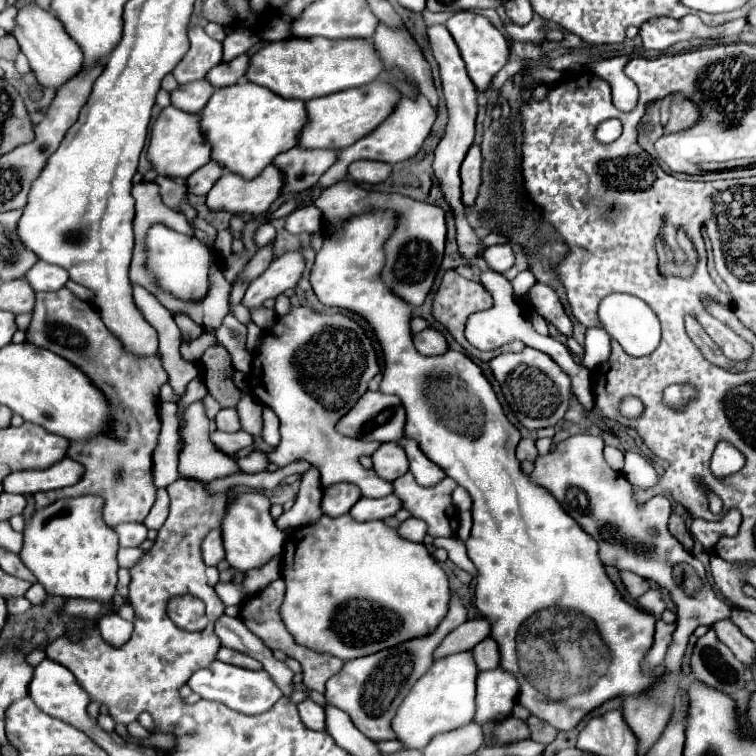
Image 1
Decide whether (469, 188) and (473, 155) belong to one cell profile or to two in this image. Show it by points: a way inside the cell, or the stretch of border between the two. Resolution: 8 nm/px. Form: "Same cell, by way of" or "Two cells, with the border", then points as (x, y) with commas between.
Same cell, by way of (466, 172)

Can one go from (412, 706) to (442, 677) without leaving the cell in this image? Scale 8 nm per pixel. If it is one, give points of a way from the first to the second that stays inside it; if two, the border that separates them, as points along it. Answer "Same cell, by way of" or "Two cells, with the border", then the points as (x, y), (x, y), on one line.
Same cell, by way of (430, 696)

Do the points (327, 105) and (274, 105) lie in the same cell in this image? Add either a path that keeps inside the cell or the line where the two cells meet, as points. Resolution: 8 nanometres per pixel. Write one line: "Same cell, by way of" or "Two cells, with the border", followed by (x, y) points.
Two cells, with the border (297, 147), (300, 132), (304, 127), (305, 121), (307, 120), (305, 103)

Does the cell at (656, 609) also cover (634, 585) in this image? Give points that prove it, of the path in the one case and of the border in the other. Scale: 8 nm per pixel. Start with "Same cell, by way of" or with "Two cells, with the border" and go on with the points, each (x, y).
Two cells, with the border (635, 599), (638, 599), (642, 594), (645, 594), (653, 585)

